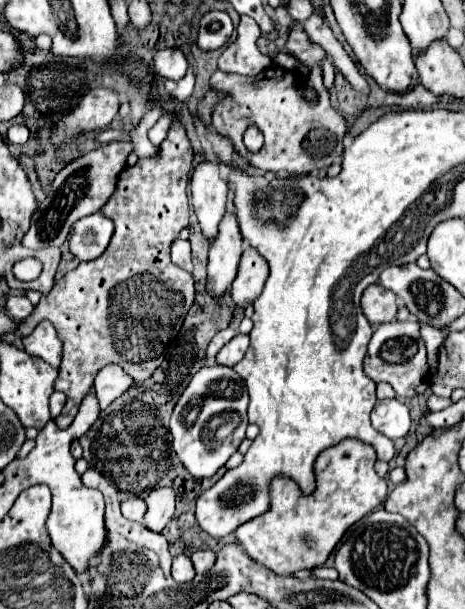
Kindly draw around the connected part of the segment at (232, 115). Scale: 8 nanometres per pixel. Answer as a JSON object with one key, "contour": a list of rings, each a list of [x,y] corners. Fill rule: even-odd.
{"contour":[[[293,24],[287,46],[287,52],[297,57],[297,59],[309,67],[309,84],[319,92],[319,102],[315,106],[309,106],[303,100],[303,86],[297,80],[297,74],[291,70],[283,70],[277,66],[269,66],[257,76],[239,76],[239,74],[229,74],[217,70],[211,76],[211,86],[217,90],[227,92],[227,100],[219,104],[213,112],[213,128],[221,134],[227,136],[233,142],[233,148],[237,154],[241,154],[253,168],[269,170],[269,172],[279,172],[279,170],[289,170],[289,172],[299,172],[299,174],[309,174],[315,170],[315,162],[323,160],[333,152],[333,156],[343,154],[343,136],[345,136],[345,120],[341,114],[337,114],[329,102],[329,92],[323,86],[321,78],[321,61],[327,54],[319,46],[311,44],[303,26]],[[249,126],[257,126],[263,136],[265,144],[259,152],[249,152],[243,144],[243,132]]]}

